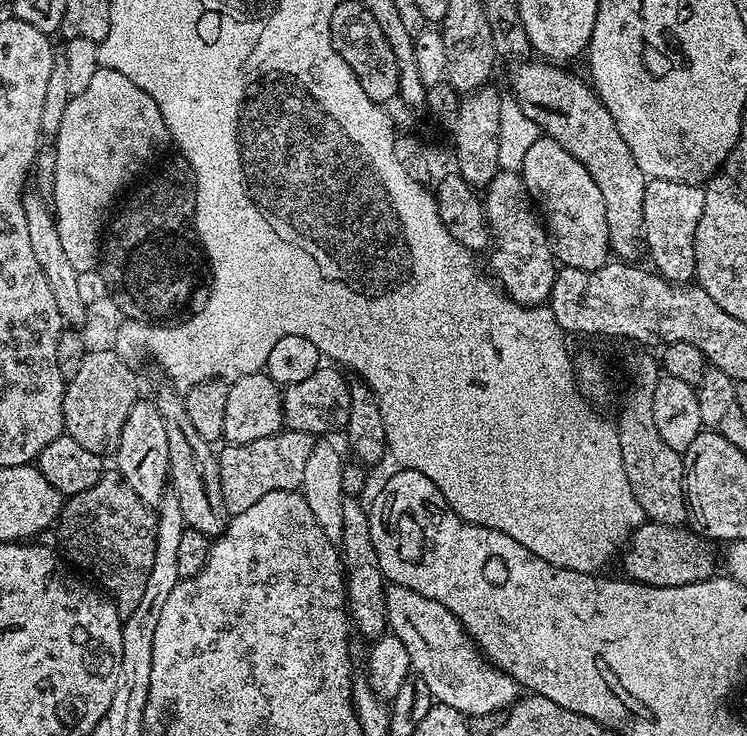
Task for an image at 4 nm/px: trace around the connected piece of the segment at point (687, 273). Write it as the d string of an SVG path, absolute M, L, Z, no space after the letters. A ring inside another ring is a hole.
M648 180L646 194L642 198L642 244L646 249L646 256L652 259L651 267L673 286L684 286L695 277L696 259L694 258L694 230L698 228L698 218L702 218L704 205L704 189L695 184L670 182L669 180Z

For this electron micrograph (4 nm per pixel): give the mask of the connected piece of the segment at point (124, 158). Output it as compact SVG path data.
M97 68L94 78L90 78L89 84L86 85L86 90L69 99L66 114L62 114L62 126L58 126L54 137L57 148L57 174L54 177L51 207L54 209L58 226L58 238L62 238L66 258L76 272L87 274L97 271L102 233L106 228L108 207L112 208L116 204L116 188L125 185L126 180L135 178L132 172L136 172L140 164L147 162L148 156L154 155L157 146L162 146L163 136L164 124L160 124L160 112L152 108L152 100L148 100L144 92L136 92L136 88L132 88L132 84L128 84L125 76L118 74L118 70Z

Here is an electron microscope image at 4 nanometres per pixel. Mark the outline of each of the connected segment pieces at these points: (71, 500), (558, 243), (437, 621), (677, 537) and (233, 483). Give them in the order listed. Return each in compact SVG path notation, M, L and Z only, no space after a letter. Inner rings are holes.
M108 470L90 490L82 490L63 501L54 536L64 547L63 555L68 555L93 576L91 579L107 593L121 617L129 616L142 599L146 578L150 578L150 565L154 562L156 518L153 509L130 490L119 474Z
M541 138L526 150L519 171L543 223L548 229L552 251L559 263L566 268L598 270L610 259L608 231L606 230L606 206L602 202L602 190L594 178L574 158L566 154L558 142Z
M393 583L385 587L384 597L388 632L406 646L412 672L426 682L426 690L430 690L435 703L450 706L469 718L488 716L499 708L507 710L516 703L522 692L521 685L484 659L481 649L464 631L462 622L458 622L442 602L434 602L406 586Z
M643 522L630 532L624 550L623 575L650 586L686 586L708 580L718 568L718 556L711 543L684 526Z
M281 430L272 436L258 438L254 442L245 444L228 444L218 452L218 471L220 470L220 492L224 495L222 508L228 511L229 517L242 514L242 510L250 510L262 494L271 492L295 492L302 482L302 473L306 471L306 462L310 459L310 450L314 443L314 437L308 432L294 432L291 430Z

